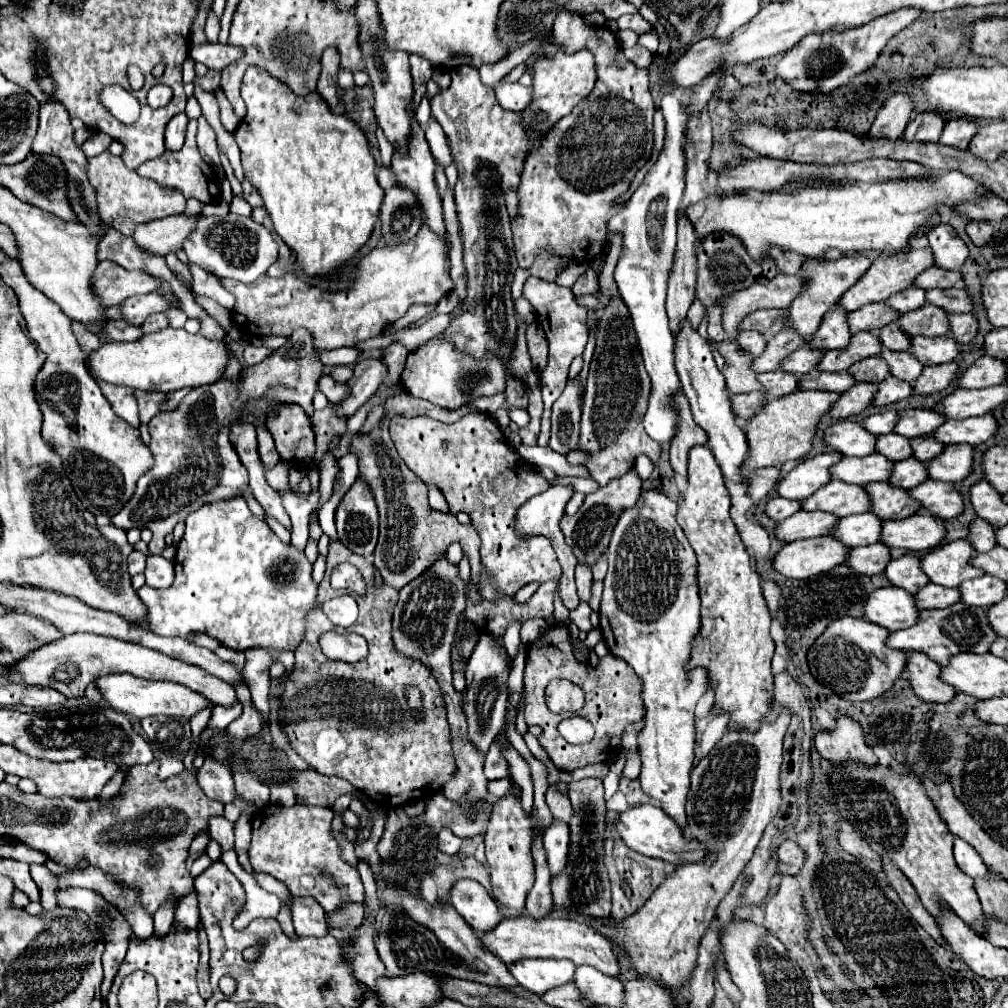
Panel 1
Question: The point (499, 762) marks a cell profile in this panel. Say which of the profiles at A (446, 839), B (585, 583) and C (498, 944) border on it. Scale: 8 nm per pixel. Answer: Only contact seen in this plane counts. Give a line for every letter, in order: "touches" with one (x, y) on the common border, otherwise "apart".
A: apart
B: apart
C: apart

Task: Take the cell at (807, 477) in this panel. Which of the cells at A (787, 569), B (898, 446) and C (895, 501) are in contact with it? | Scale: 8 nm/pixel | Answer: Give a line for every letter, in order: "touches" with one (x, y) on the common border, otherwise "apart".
A: apart
B: apart
C: apart

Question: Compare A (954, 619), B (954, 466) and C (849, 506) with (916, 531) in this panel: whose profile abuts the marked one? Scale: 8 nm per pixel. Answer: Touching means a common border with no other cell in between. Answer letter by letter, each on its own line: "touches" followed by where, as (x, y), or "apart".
A: apart
B: apart
C: apart

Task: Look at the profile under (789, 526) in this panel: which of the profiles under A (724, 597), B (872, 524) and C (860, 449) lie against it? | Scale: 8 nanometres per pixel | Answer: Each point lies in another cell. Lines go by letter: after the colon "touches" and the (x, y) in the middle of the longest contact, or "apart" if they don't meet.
A: apart
B: touches (834, 525)
C: apart

